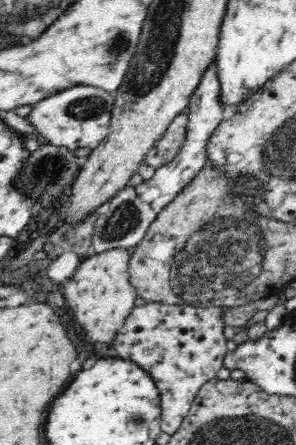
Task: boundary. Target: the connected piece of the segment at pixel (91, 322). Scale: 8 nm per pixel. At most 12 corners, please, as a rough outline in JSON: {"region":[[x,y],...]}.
{"region":[[132,252],[84,258],[60,288],[90,344],[135,307]]}

